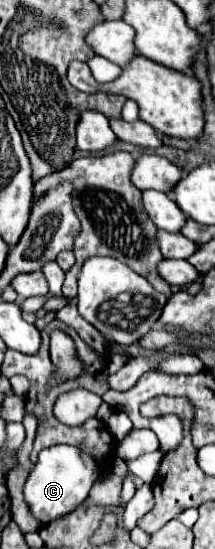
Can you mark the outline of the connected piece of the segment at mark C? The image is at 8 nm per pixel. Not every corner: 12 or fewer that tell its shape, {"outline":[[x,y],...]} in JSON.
{"outline":[[77,446],[39,452],[23,494],[39,522],[73,512],[103,478]]}

